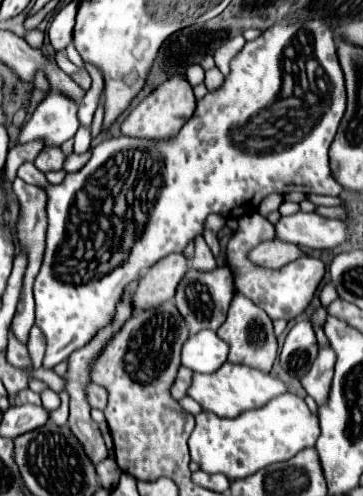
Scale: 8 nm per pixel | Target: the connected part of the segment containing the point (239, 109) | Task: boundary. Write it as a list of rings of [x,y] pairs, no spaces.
[[[285,16],[279,24],[267,28],[261,32],[261,36],[253,42],[247,42],[245,48],[233,58],[231,62],[231,74],[225,78],[225,84],[217,92],[209,92],[203,100],[199,100],[195,114],[187,120],[187,124],[181,128],[175,140],[167,142],[151,142],[151,140],[139,140],[139,138],[129,138],[129,136],[119,136],[119,138],[109,138],[99,142],[91,150],[89,162],[73,174],[67,174],[61,184],[47,184],[45,176],[39,172],[31,180],[31,184],[37,184],[45,188],[47,192],[47,218],[49,218],[49,228],[47,228],[47,248],[45,248],[45,258],[43,266],[35,278],[33,284],[33,294],[35,294],[35,304],[37,304],[37,326],[47,338],[47,352],[43,366],[53,368],[55,364],[63,362],[75,348],[85,346],[99,328],[109,324],[109,320],[115,314],[115,304],[121,298],[121,292],[127,284],[135,282],[141,278],[145,270],[149,270],[159,258],[165,258],[171,252],[183,252],[185,246],[195,238],[201,236],[205,230],[205,220],[209,214],[219,214],[225,218],[241,218],[249,216],[251,212],[257,212],[261,200],[269,194],[289,194],[295,188],[303,188],[303,194],[329,194],[329,196],[339,196],[343,192],[343,186],[337,184],[337,180],[331,174],[329,168],[329,146],[335,138],[337,126],[343,118],[345,112],[345,82],[343,82],[343,72],[335,54],[335,34],[333,30],[321,22],[321,20],[311,20],[311,18],[297,18],[297,16]]]

